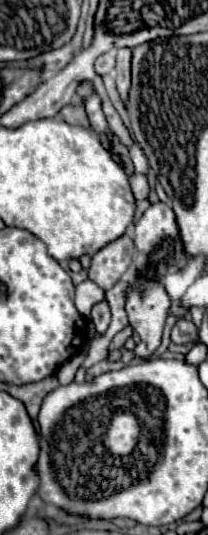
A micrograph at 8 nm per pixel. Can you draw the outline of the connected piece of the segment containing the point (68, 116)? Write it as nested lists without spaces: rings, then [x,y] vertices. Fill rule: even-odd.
[[[64,106],[64,108],[60,110],[58,118],[60,118],[60,120],[64,120],[64,122],[68,122],[68,124],[78,124],[78,126],[88,128],[86,112],[84,112],[84,108],[82,108],[82,106],[80,106],[80,108],[74,108],[74,106]]]

